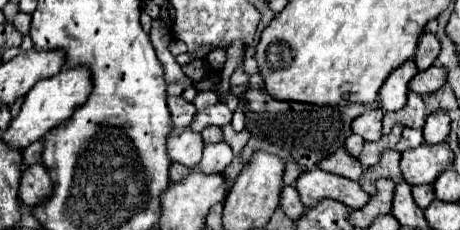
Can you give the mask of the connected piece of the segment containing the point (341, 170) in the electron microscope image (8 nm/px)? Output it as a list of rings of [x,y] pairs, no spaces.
[[[340,148],[340,150],[336,150],[332,156],[324,158],[324,160],[320,162],[320,168],[326,170],[326,172],[330,172],[330,174],[346,176],[346,178],[350,178],[350,180],[358,180],[360,174],[362,174],[362,164],[360,164],[356,158],[352,158],[352,156],[346,152],[346,148]]]

